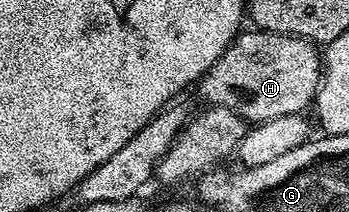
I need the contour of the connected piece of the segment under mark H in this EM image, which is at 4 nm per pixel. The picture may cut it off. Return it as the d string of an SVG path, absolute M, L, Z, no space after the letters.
M248 28L233 38L226 52L222 52L222 56L218 56L218 60L204 73L198 83L198 89L208 106L230 108L230 112L243 118L245 123L259 124L274 120L278 116L300 114L307 106L309 109L313 105L321 81L322 54L317 43L308 42L305 38L295 38L293 34L275 34L269 30Z

